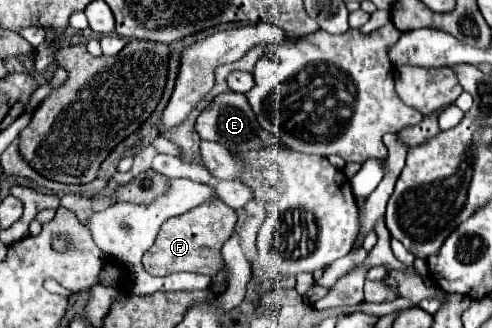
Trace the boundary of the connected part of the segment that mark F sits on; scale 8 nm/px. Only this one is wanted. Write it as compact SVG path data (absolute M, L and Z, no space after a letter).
M215 198L185 212L183 216L169 218L161 226L151 250L145 252L143 268L151 276L167 276L173 272L197 272L213 276L223 266L221 246L231 238L235 222L237 222L235 210Z

